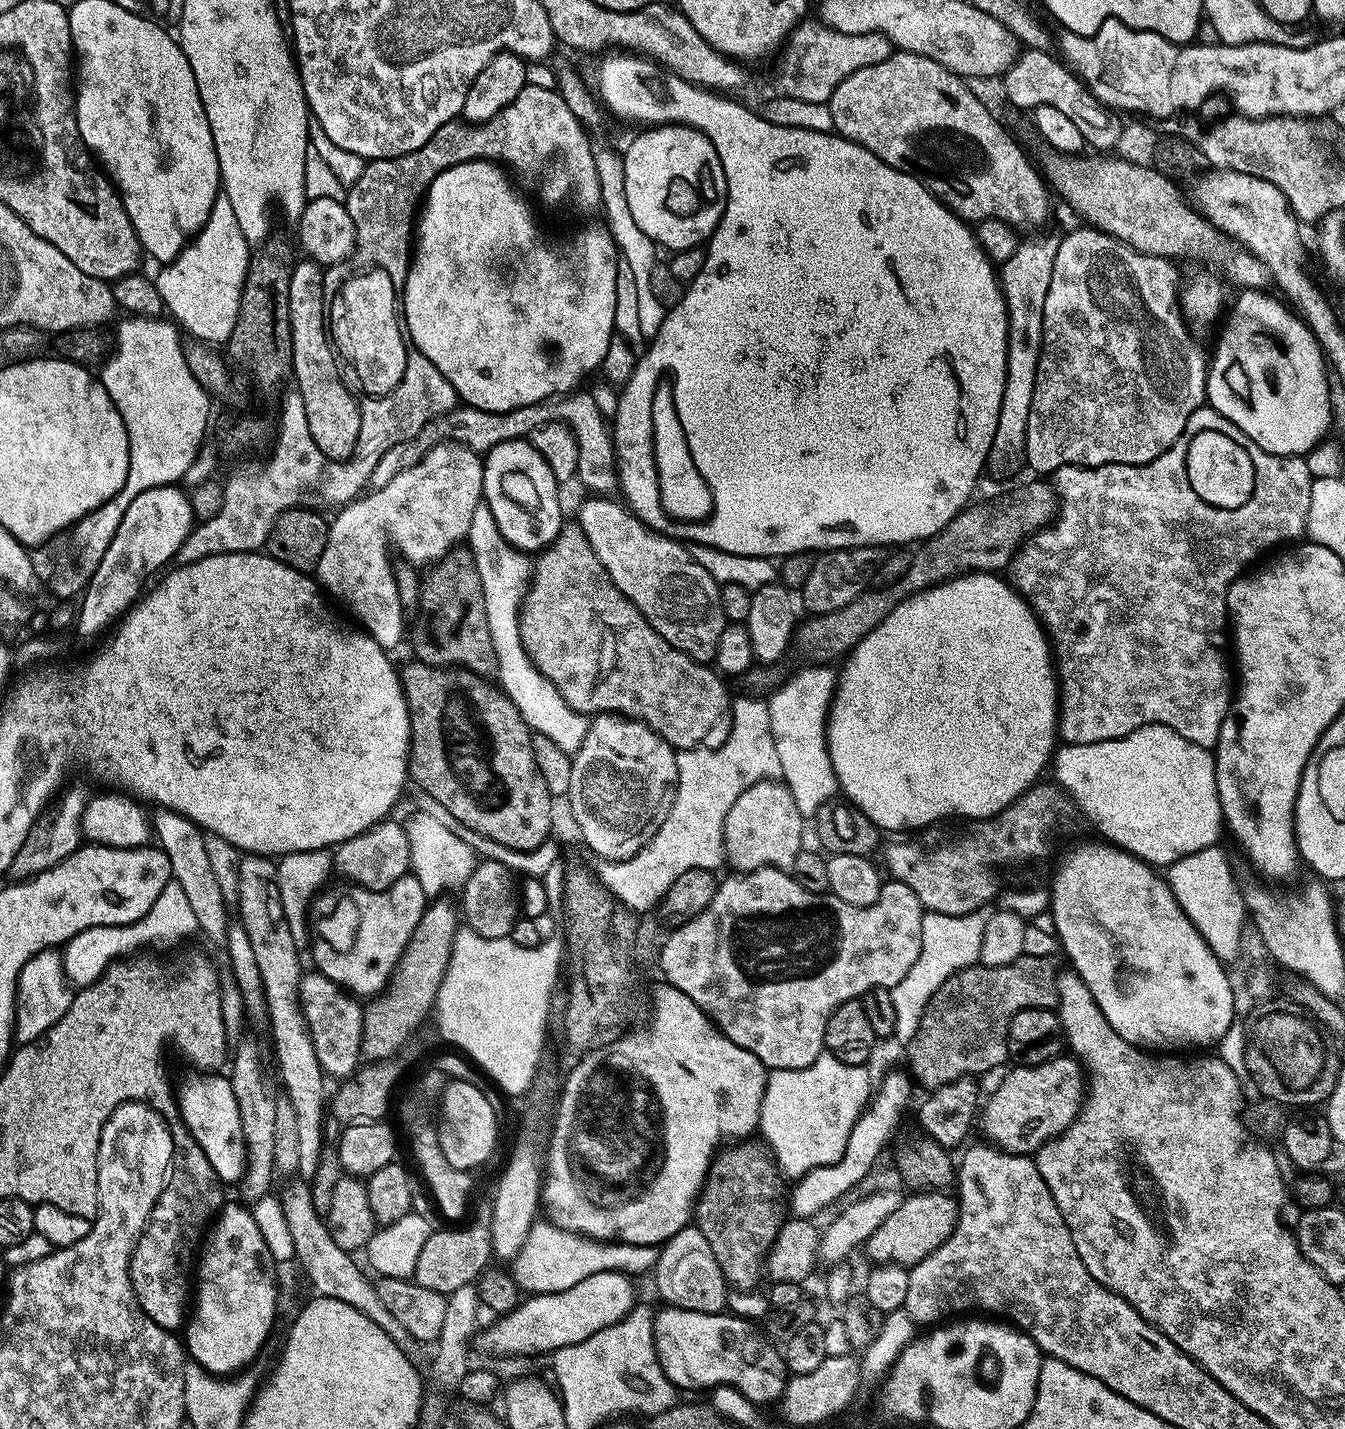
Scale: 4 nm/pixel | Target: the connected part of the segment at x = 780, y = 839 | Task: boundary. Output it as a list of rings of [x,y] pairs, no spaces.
[[[779,779],[763,780],[750,790],[746,790],[730,806],[726,814],[724,823],[724,858],[730,865],[733,864],[737,873],[753,872],[759,868],[782,868],[790,870],[794,866],[794,860],[797,858],[801,849],[805,847],[804,842],[804,824],[806,817],[798,814],[798,806],[794,802],[794,794]]]

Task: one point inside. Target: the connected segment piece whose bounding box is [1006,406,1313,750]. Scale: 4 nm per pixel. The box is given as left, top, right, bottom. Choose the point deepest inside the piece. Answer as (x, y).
(1130, 581)

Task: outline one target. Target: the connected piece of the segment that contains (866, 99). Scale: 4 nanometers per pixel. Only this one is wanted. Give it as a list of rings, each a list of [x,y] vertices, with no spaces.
[[[896,50],[893,51],[890,58],[886,58],[882,62],[874,62],[874,66],[862,66],[862,70],[854,70],[854,74],[850,74],[850,78],[844,78],[838,84],[834,90],[834,94],[827,102],[830,114],[833,116],[832,127],[844,139],[861,144],[863,148],[873,152],[879,160],[886,162],[894,170],[910,174],[915,180],[922,182],[922,186],[926,186],[926,190],[930,190],[951,212],[955,212],[965,222],[1001,220],[1002,222],[1011,224],[1017,230],[1042,227],[1047,222],[1048,215],[1052,212],[1052,198],[1054,199],[1054,196],[1050,191],[1049,185],[1038,173],[1037,167],[1035,170],[1031,162],[1028,161],[1027,156],[1020,149],[1019,144],[996,121],[995,114],[972,93],[972,88],[968,84],[971,83],[965,77],[946,70],[946,66],[934,62],[934,58],[926,58],[922,54]]]

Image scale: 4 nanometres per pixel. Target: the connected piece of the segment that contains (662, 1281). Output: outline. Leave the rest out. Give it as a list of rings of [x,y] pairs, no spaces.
[[[687,1224],[676,1235],[664,1242],[657,1253],[656,1266],[652,1270],[654,1284],[665,1305],[696,1313],[718,1313],[727,1307],[730,1288],[722,1274],[714,1250],[700,1228]]]

